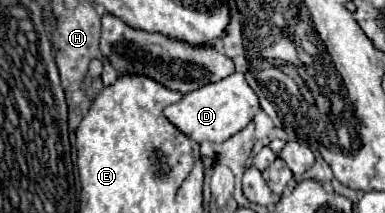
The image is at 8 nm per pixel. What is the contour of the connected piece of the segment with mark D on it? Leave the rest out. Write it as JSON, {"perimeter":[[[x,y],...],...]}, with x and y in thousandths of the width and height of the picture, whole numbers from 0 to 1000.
{"perimeter":[[[603,343],[566,390],[540,390],[499,437],[483,437],[473,455],[473,474],[436,493],[426,512],[426,540],[478,634],[488,634],[494,653],[504,653],[514,671],[525,671],[525,662],[577,671],[577,662],[597,653],[603,634],[613,634],[618,615],[629,615],[660,559],[660,540],[670,521],[675,521],[675,474],[670,474],[665,437],[655,427],[655,408],[639,390],[634,352]]]}

